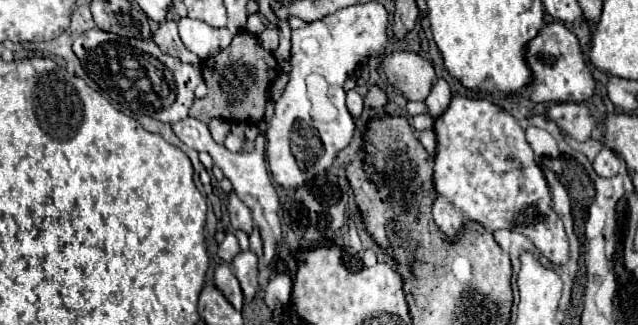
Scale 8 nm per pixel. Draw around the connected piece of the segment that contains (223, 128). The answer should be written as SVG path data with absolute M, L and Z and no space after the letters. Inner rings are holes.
M213 119L209 124L209 131L217 143L223 145L225 137L230 132L231 122L225 119Z

